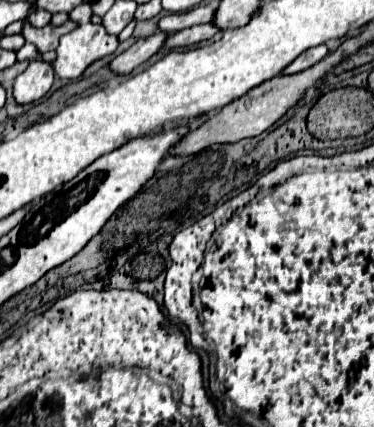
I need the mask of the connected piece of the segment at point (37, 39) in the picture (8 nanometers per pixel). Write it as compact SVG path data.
M26 19L23 28L35 28L35 30L33 30L33 32L31 32L31 42L37 47L37 49L40 53L40 56L42 56L47 51L56 50L56 48L58 46L57 40L59 40L59 38L61 38L61 36L63 36L63 34L67 34L67 32L71 32L71 30L75 30L75 28L77 28L77 26L79 26L79 24L77 24L77 22L73 22L73 20L69 20L69 22L65 22L65 24L63 24L63 26L51 26L51 24L49 24L49 25L45 26L45 28L36 28L36 27L33 27Z

